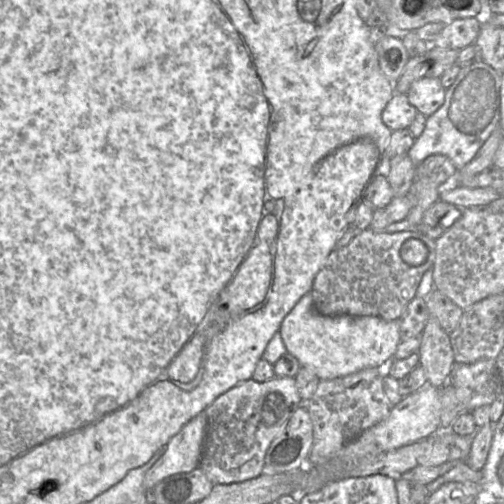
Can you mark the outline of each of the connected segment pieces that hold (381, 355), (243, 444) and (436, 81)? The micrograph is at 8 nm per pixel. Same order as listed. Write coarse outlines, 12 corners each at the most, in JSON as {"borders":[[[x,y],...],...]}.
{"borders":[[[285,316],[287,352],[320,380],[385,368],[398,320],[324,316]],[[294,377],[240,382],[204,411],[213,484],[264,474],[302,404]],[[441,78],[411,84],[411,105],[429,117],[443,105]]]}

